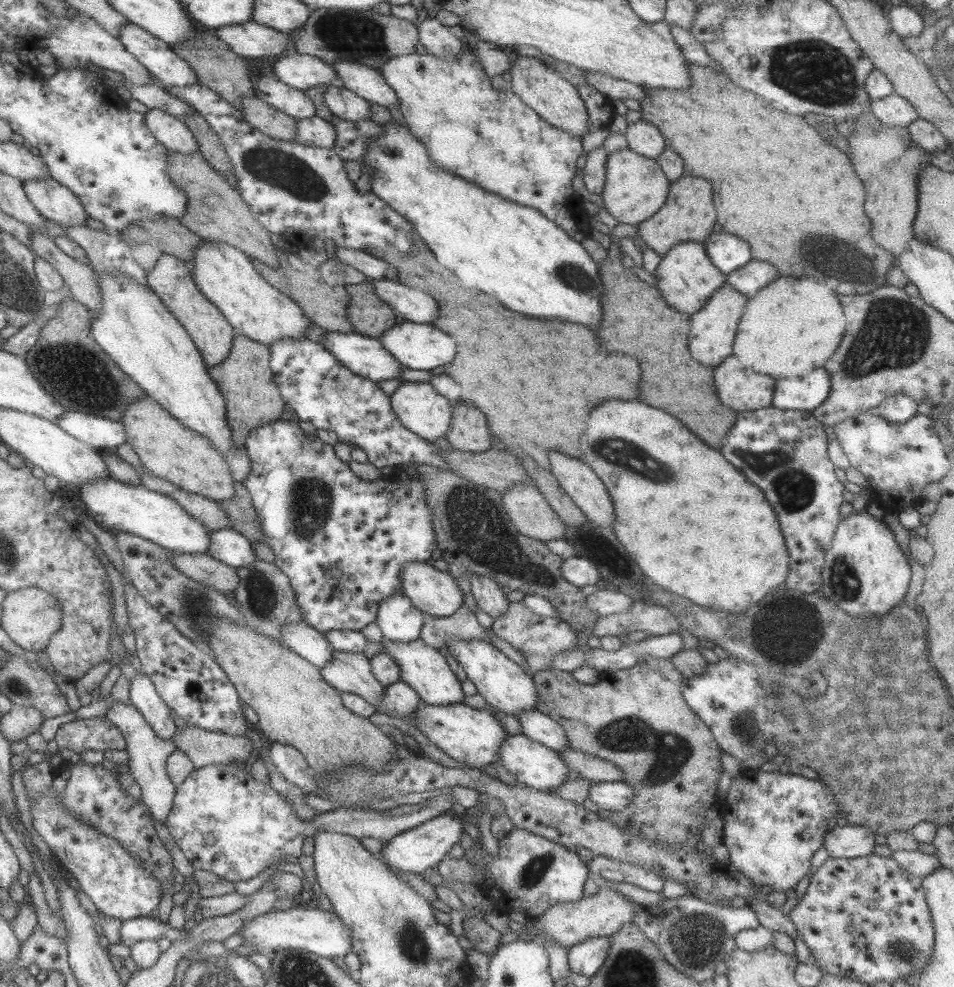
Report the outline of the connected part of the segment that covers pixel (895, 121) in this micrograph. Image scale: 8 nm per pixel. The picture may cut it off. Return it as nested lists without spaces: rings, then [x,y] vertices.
[[[894,92],[870,102],[870,112],[875,119],[885,126],[908,127],[912,122],[918,120],[915,108],[905,98],[897,96]]]

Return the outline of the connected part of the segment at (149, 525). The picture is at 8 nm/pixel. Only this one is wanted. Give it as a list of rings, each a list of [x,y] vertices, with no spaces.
[[[111,477],[79,485],[79,494],[88,516],[108,533],[130,533],[154,542],[167,552],[207,554],[208,531],[164,494],[153,492],[141,484],[130,485]]]

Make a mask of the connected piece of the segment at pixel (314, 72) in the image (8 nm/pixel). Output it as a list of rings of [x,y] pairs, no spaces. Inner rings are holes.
[[[296,52],[274,60],[272,68],[277,81],[303,92],[318,85],[331,86],[337,77],[333,66],[319,58]]]

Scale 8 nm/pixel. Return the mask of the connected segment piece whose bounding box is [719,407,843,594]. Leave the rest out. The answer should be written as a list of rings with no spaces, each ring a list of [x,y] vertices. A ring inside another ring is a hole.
[[[767,407],[738,412],[719,448],[723,458],[757,486],[765,494],[769,506],[773,508],[779,522],[779,530],[785,540],[785,548],[789,553],[789,562],[787,562],[789,571],[783,584],[788,590],[799,593],[811,594],[820,591],[823,557],[825,552],[831,549],[835,529],[842,520],[839,516],[839,506],[843,502],[841,497],[843,485],[837,481],[833,464],[827,457],[827,441],[823,425],[815,420],[812,411]]]

